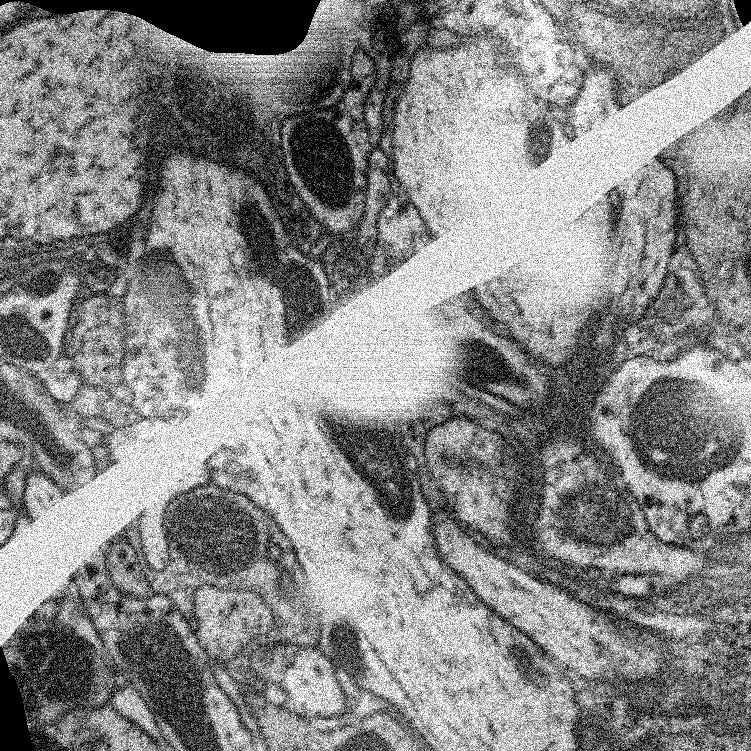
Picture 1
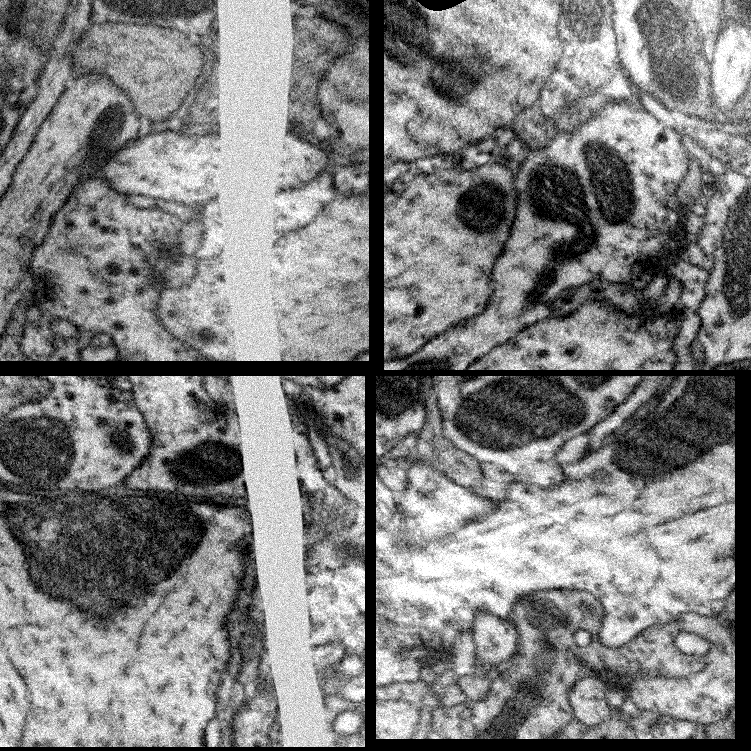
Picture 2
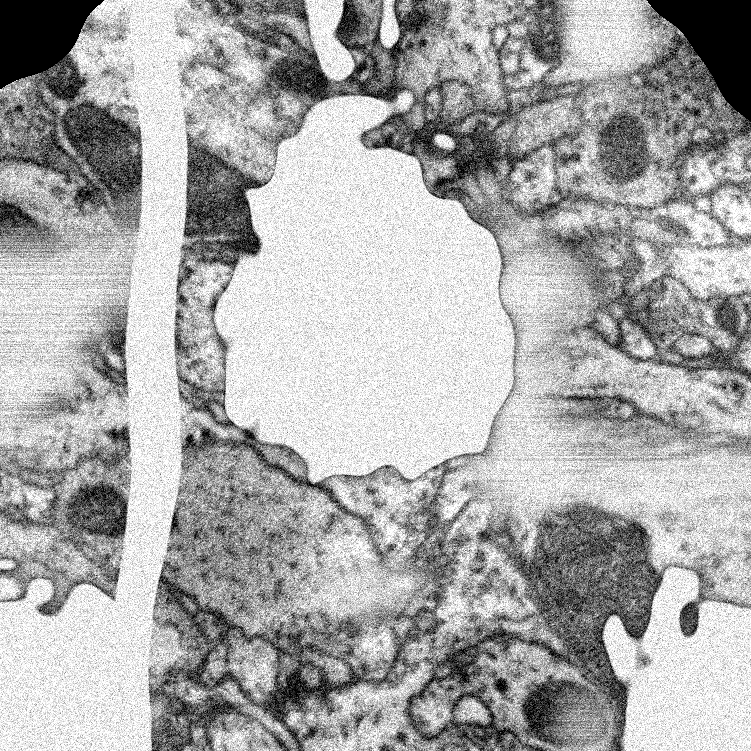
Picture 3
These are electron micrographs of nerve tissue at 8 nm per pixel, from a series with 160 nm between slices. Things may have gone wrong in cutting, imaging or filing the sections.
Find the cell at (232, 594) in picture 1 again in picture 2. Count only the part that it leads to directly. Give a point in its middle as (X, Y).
(707, 697)

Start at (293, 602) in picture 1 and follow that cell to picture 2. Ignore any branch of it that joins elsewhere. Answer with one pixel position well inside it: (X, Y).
(533, 701)

